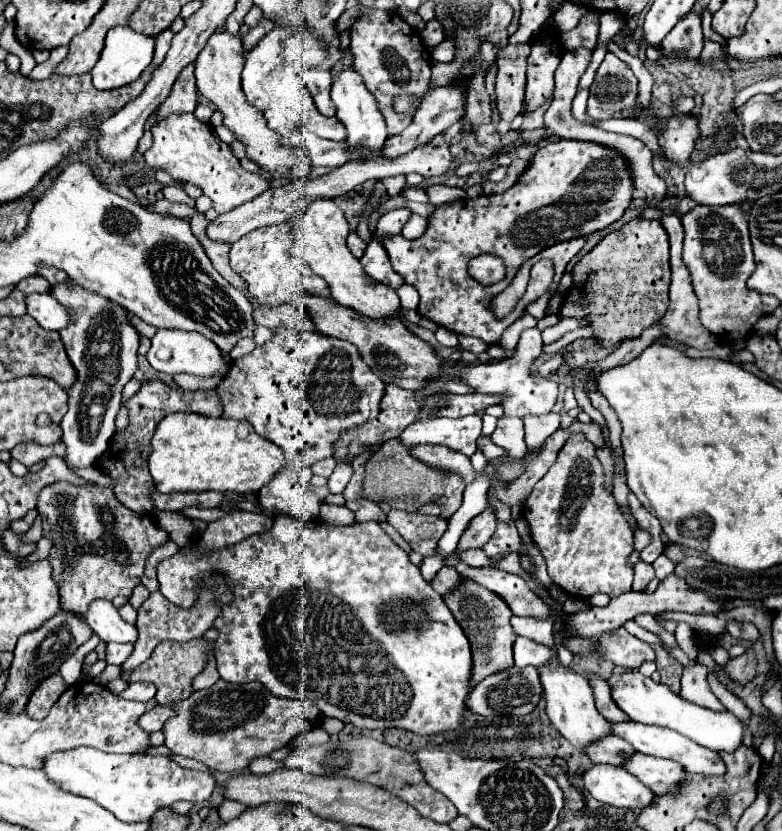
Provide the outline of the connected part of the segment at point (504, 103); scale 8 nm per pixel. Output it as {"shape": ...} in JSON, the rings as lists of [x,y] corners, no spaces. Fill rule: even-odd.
{"shape":[[[507,45],[497,55],[497,109],[507,123],[519,115],[519,103],[523,103],[527,45]]]}

